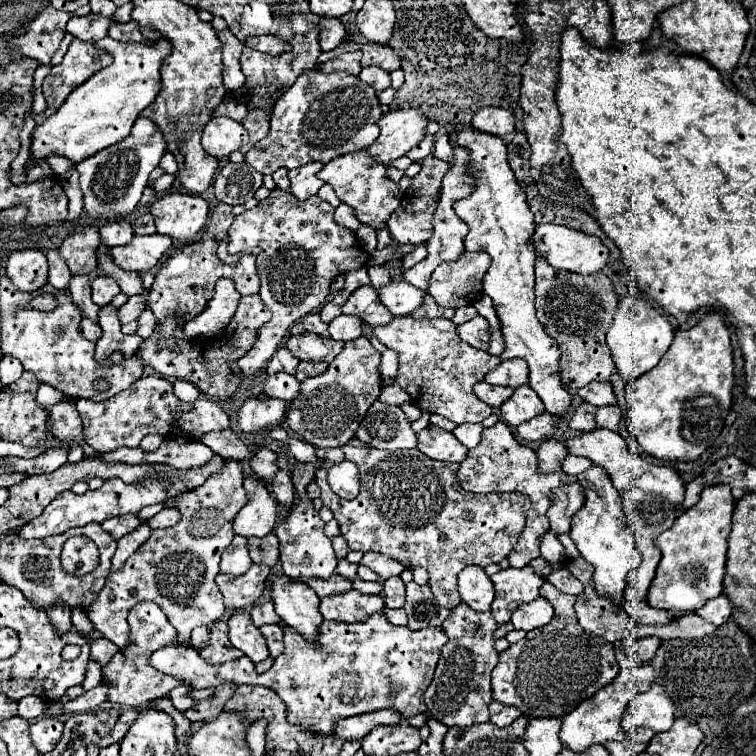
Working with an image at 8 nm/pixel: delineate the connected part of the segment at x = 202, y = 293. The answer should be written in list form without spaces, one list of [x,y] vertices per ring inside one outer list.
[[[219,203],[211,213],[211,219],[203,231],[203,237],[173,249],[169,259],[161,265],[159,273],[155,275],[155,283],[147,295],[147,307],[153,311],[157,323],[171,315],[183,317],[185,321],[195,319],[199,313],[205,311],[205,305],[211,301],[215,293],[215,283],[221,277],[231,277],[242,296],[259,293],[260,280],[257,275],[255,255],[242,256],[238,263],[232,265],[223,265],[217,257],[217,247],[225,237],[229,225],[233,223],[233,219],[235,215],[231,213],[231,205]]]

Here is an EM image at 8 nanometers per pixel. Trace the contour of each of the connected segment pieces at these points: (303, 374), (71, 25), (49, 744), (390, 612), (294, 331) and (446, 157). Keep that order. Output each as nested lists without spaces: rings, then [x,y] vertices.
[[[301,361],[299,367],[297,367],[297,381],[303,381],[307,377],[315,377],[315,375],[321,375],[327,371],[327,363],[325,361]]]
[[[89,13],[85,17],[71,17],[69,23],[67,23],[67,31],[81,39],[81,41],[97,41],[101,37],[107,35],[107,27],[109,27],[109,17],[101,17],[101,15],[95,15],[95,13]]]
[[[43,717],[31,725],[31,739],[39,753],[49,753],[61,739],[63,721],[59,717]]]
[[[385,609],[385,617],[387,617],[393,625],[407,625],[405,609]]]
[[[309,313],[291,327],[291,335],[299,335],[299,333],[317,333],[319,337],[329,337],[327,325],[319,319],[317,313]]]
[[[443,133],[443,135],[439,135],[437,139],[435,139],[435,149],[433,149],[433,155],[435,157],[439,157],[439,159],[443,159],[443,161],[447,161],[447,163],[451,163],[453,159],[451,159],[451,145],[449,145],[449,137]]]

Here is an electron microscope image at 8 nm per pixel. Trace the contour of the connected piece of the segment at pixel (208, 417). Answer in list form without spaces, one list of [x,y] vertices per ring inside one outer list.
[[[141,377],[129,389],[109,397],[107,401],[77,399],[77,411],[83,421],[85,443],[95,451],[115,451],[119,447],[139,447],[141,439],[157,433],[165,439],[187,437],[199,441],[209,431],[229,429],[229,415],[213,399],[197,399],[195,403],[181,401],[173,395],[171,381],[163,377]]]

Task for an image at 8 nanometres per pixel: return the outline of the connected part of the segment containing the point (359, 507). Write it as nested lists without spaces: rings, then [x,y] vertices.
[[[349,439],[343,447],[345,459],[353,461],[359,467],[359,495],[351,501],[337,497],[331,487],[327,485],[325,471],[317,471],[315,481],[321,489],[321,501],[327,509],[331,509],[335,521],[339,523],[341,535],[347,539],[349,549],[353,551],[375,551],[387,555],[405,569],[423,567],[429,573],[429,587],[437,597],[441,607],[453,609],[461,603],[457,591],[457,575],[467,565],[487,567],[491,563],[501,563],[515,543],[521,537],[525,527],[527,511],[531,509],[529,497],[523,493],[487,493],[487,495],[473,495],[461,485],[457,485],[455,473],[459,469],[457,463],[441,463],[425,457],[419,449],[399,449],[399,451],[379,451],[373,449],[359,439]]]

